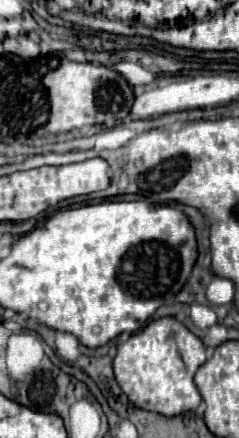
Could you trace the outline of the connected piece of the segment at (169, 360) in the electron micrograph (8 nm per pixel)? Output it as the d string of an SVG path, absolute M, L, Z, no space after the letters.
M162 317L118 345L118 353L114 357L114 375L122 391L136 407L174 417L194 411L202 403L202 395L194 383L194 373L204 361L204 343L178 319Z

